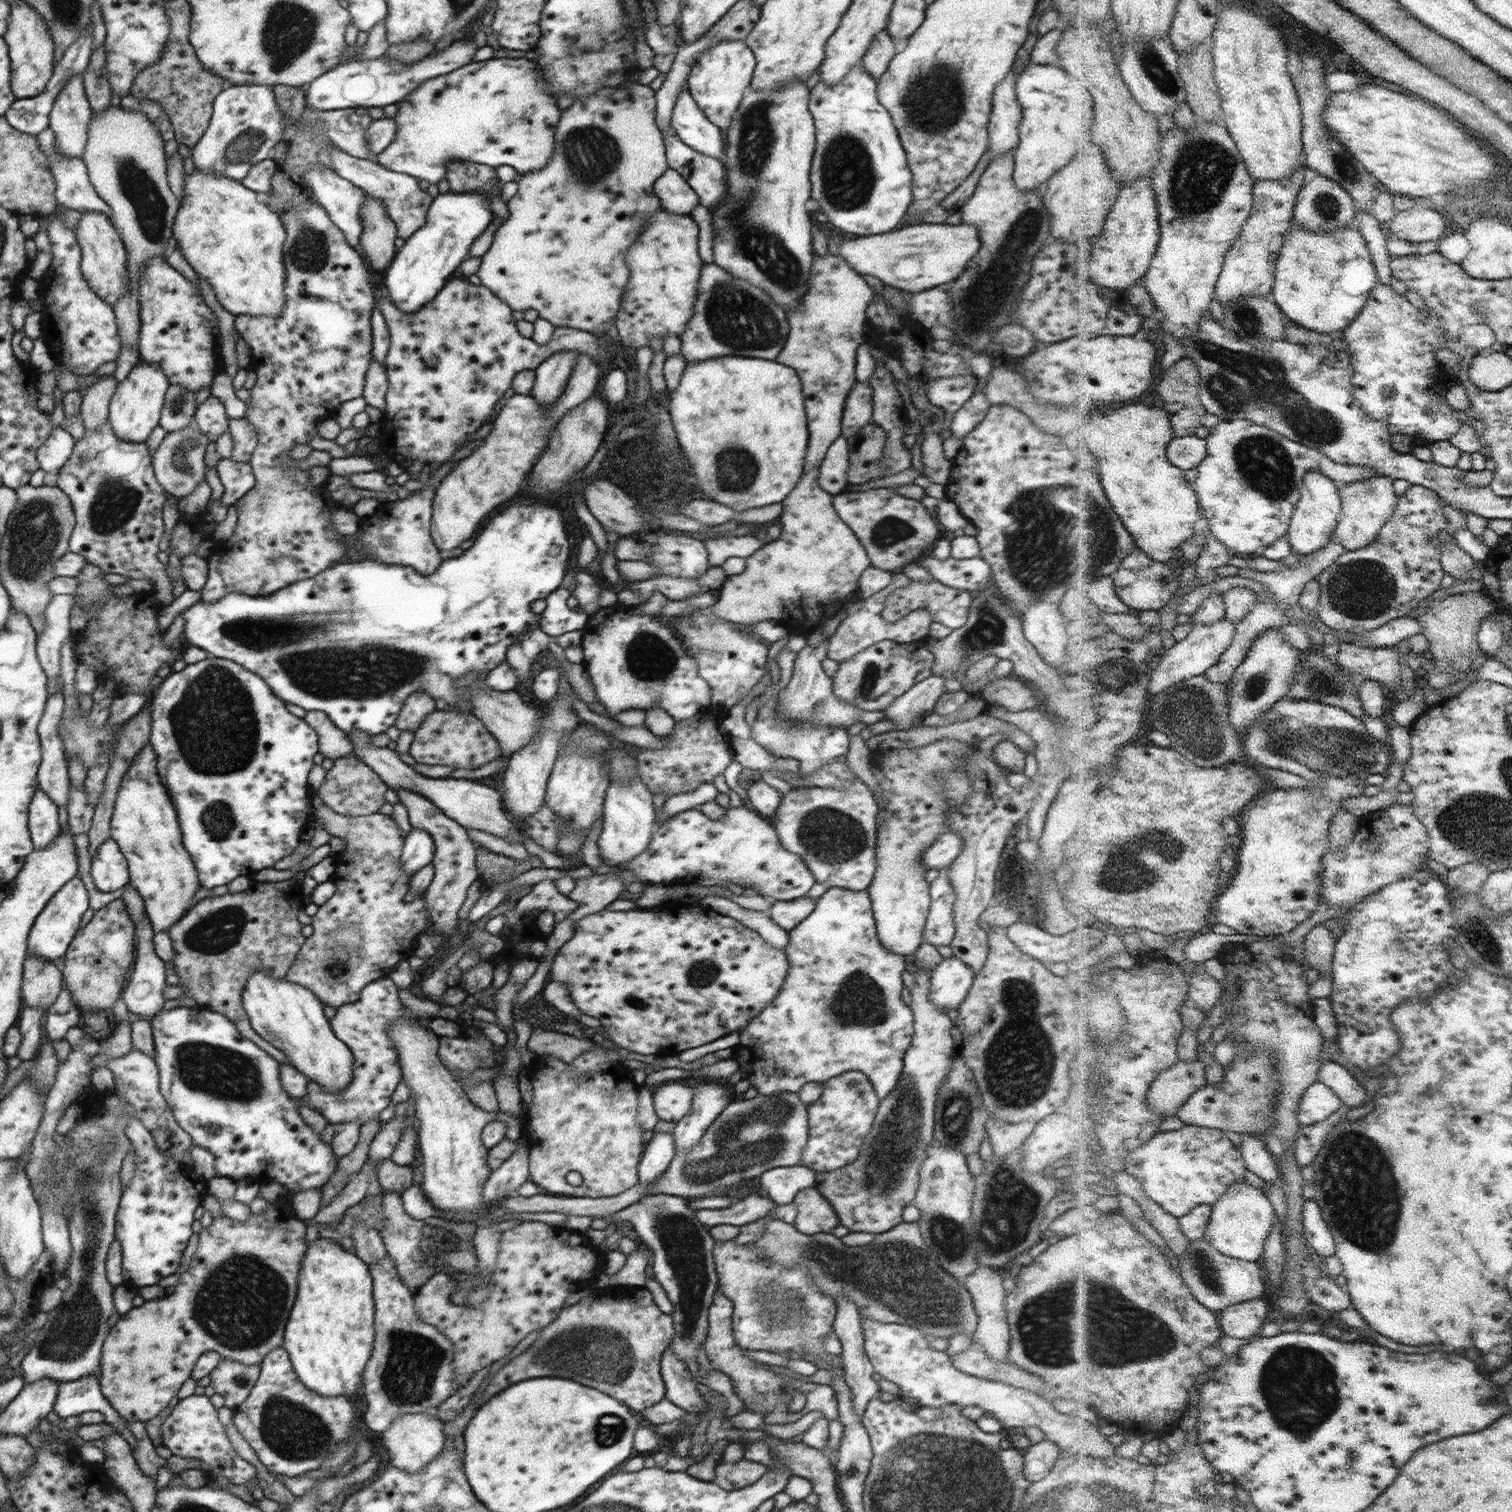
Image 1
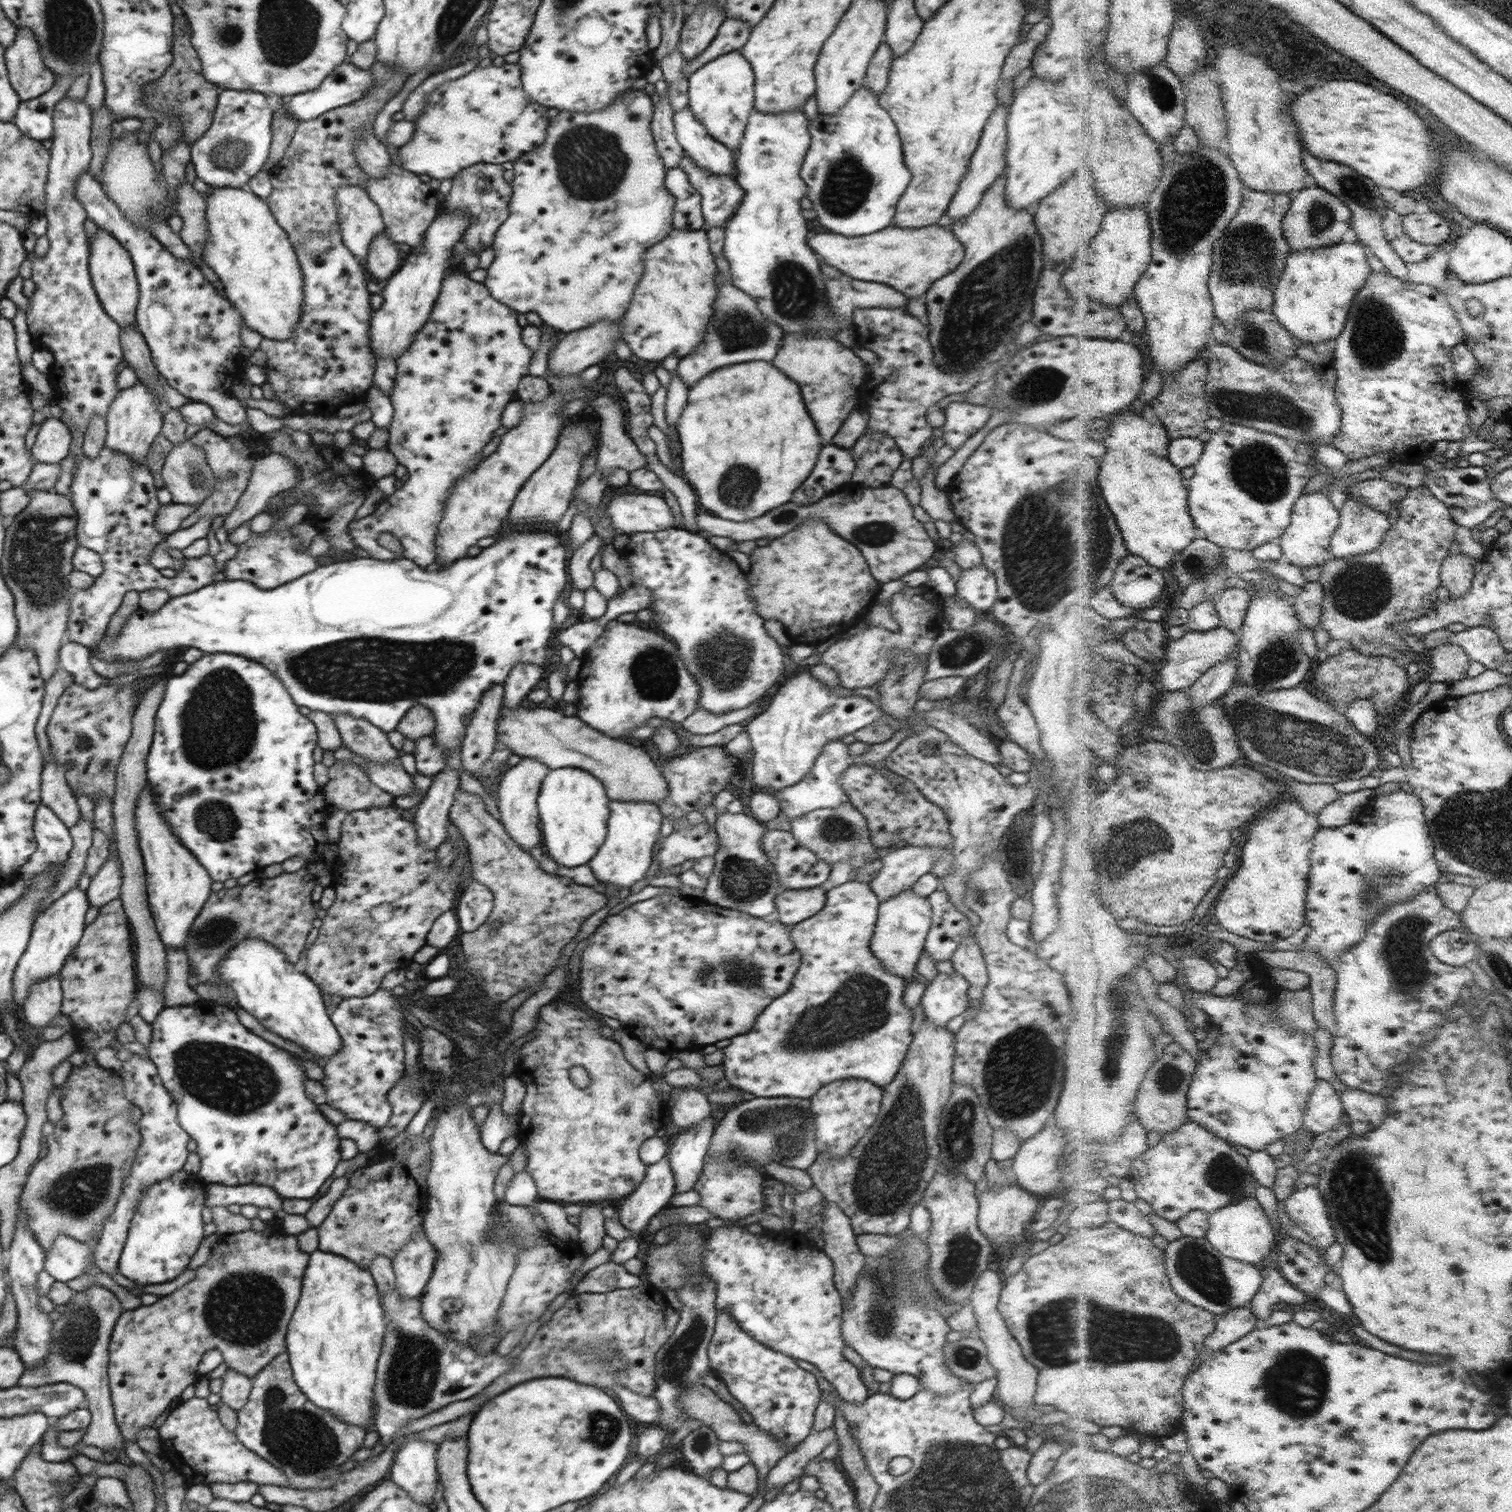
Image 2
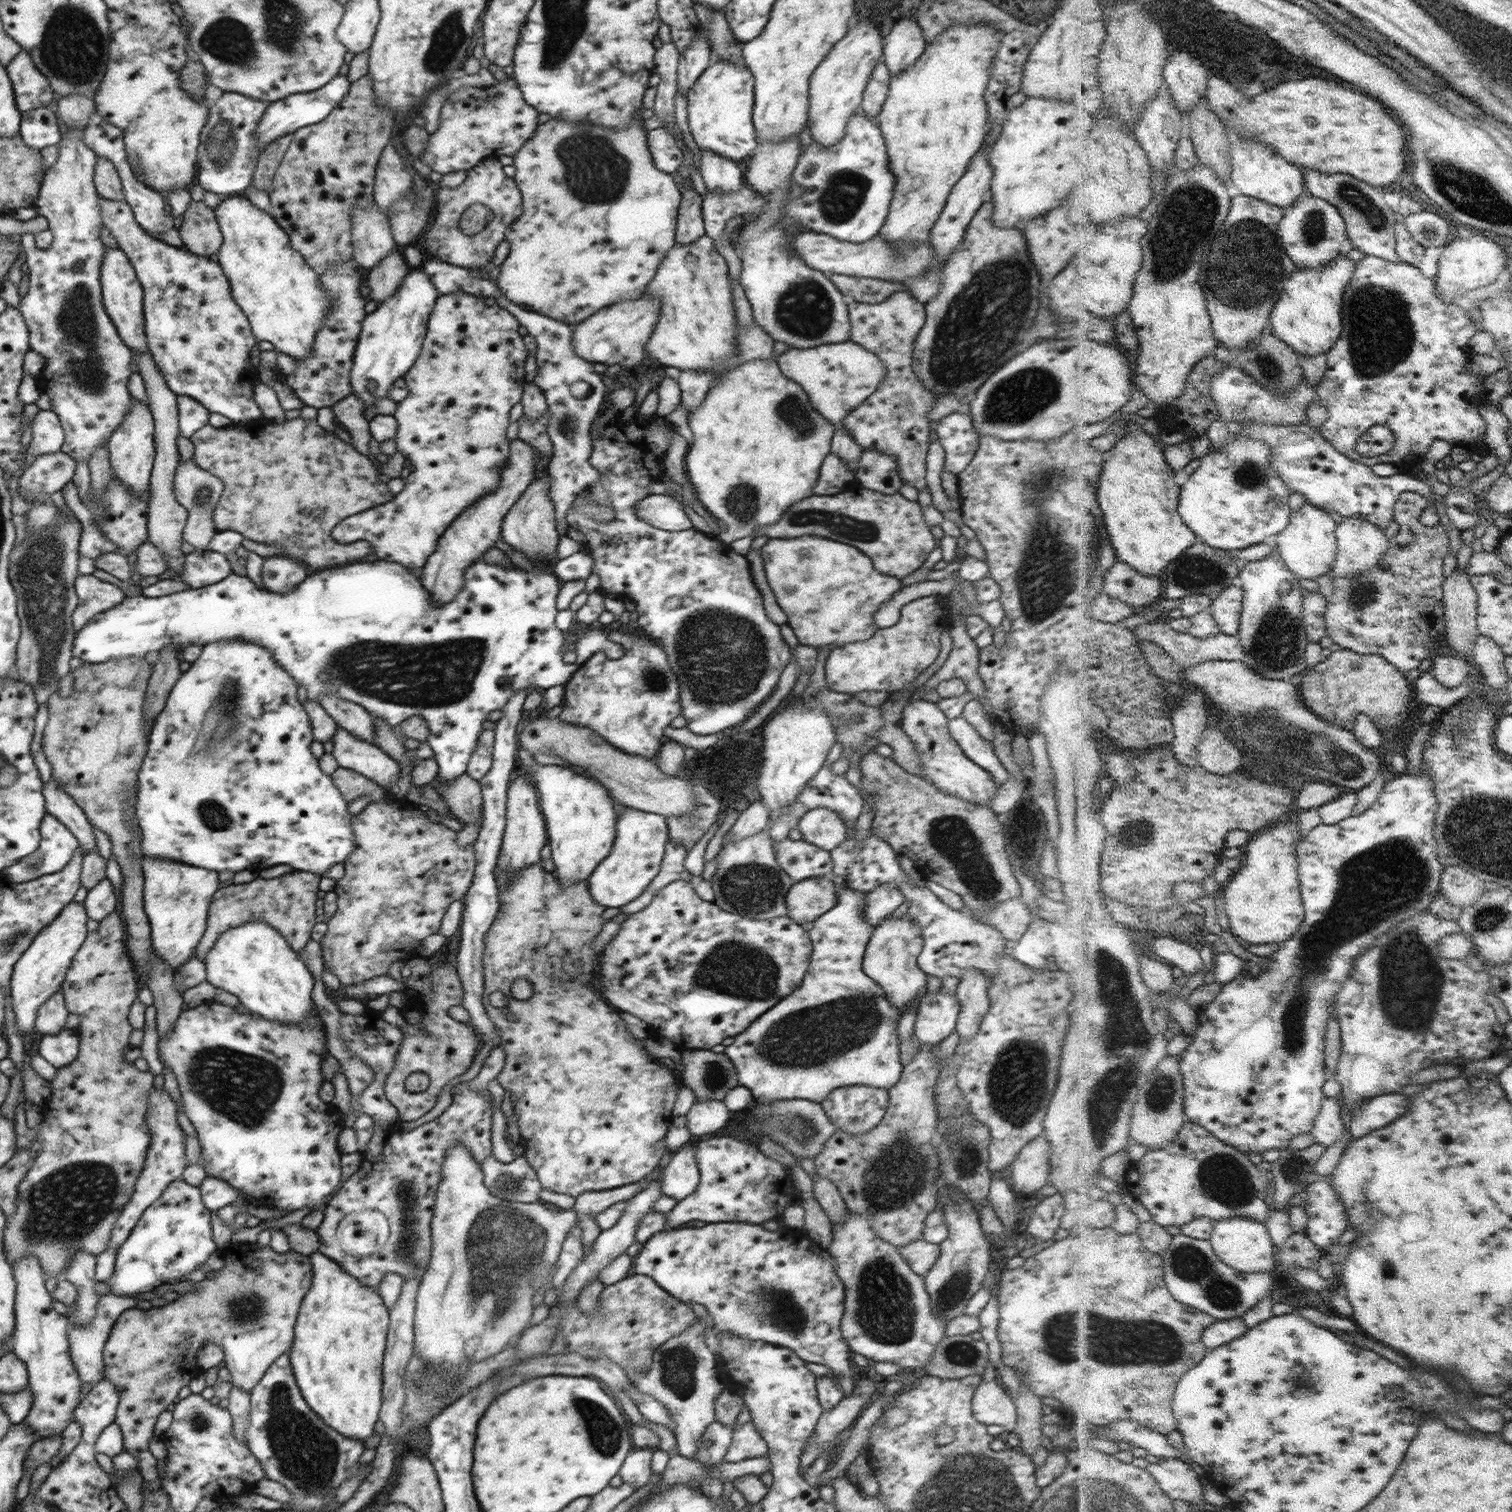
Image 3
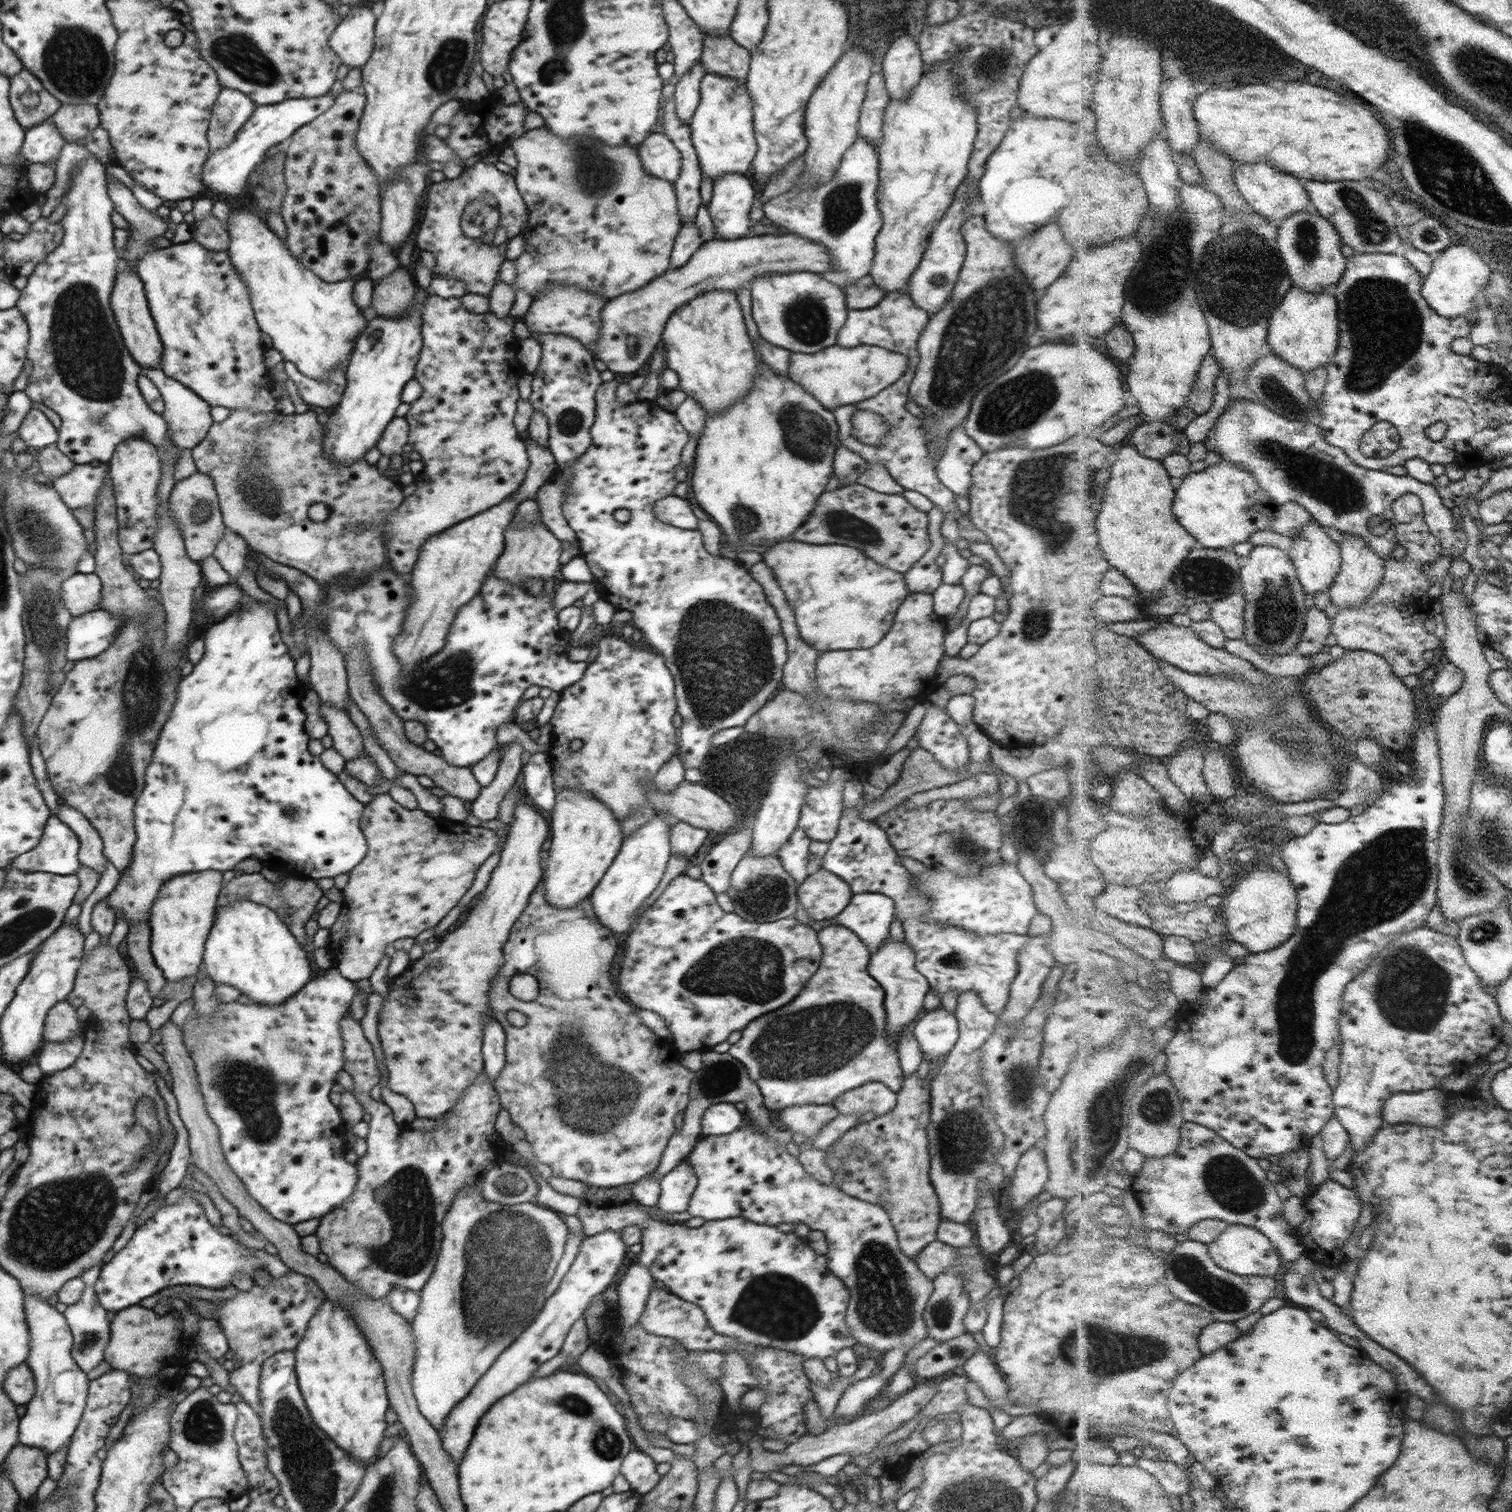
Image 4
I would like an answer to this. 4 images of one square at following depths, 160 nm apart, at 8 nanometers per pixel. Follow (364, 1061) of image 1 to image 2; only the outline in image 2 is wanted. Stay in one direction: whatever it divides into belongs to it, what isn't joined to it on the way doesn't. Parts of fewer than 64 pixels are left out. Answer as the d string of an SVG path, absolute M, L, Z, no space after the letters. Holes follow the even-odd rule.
M381 987L370 996L343 999L343 1001L338 1006L330 1009L329 1017L334 1023L334 1026L337 1028L337 1031L340 1033L341 1039L343 1040L343 1045L338 1054L335 1054L330 1059L328 1059L328 1063L323 1068L326 1078L324 1078L324 1080L322 1080L321 1082L324 1086L324 1089L326 1089L326 1104L332 1107L334 1110L340 1110L340 1112L345 1114L347 1119L364 1121L376 1127L376 1129L378 1130L384 1128L384 1126L388 1124L388 1120L390 1120L389 1118L390 1116L392 1116L392 1106L388 1101L388 1092L392 1091L394 1085L396 1085L396 1083L398 1083L398 1081L402 1079L402 1076L404 1076L406 1072L404 1064L404 1035L406 1034L406 1032L404 1031L405 1024L402 1023L402 1019L404 1017L402 1012L404 1009L405 1008L400 1005L400 1001L396 1000L394 995L392 995L389 990Z

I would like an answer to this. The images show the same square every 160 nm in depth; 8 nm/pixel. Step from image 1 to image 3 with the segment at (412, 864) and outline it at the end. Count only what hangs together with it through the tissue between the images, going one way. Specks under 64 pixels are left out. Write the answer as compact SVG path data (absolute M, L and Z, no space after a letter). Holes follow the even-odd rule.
M484 559L472 563L466 570L464 586L456 594L454 600L446 604L434 604L430 592L420 584L420 573L413 569L408 570L402 564L394 562L360 562L344 568L324 568L314 574L309 574L296 588L292 588L286 594L278 594L267 589L261 590L246 575L240 576L232 572L220 582L206 586L176 592L169 596L160 598L146 598L143 595L134 595L124 598L120 605L94 616L94 619L87 623L80 632L75 633L71 654L73 657L80 657L83 661L92 664L100 664L109 661L120 661L128 658L144 659L149 652L159 652L171 645L186 648L191 645L208 645L216 641L246 641L248 643L260 645L272 655L276 661L294 680L297 686L306 688L306 698L310 702L317 702L325 692L327 694L337 694L344 700L349 700L364 707L370 715L384 720L390 727L399 726L404 720L412 716L420 716L429 728L430 748L435 752L434 758L437 760L439 771L437 778L441 782L451 782L467 772L467 764L471 757L471 752L476 748L480 733L483 731L482 725L489 720L489 714L501 708L512 698L514 692L526 687L536 685L538 688L547 689L558 684L566 684L570 677L580 668L578 664L564 663L564 634L556 627L556 616L558 614L557 597L562 586L559 578L552 573L555 560L542 559L534 561L532 570L520 567L506 567L501 564L491 564Z

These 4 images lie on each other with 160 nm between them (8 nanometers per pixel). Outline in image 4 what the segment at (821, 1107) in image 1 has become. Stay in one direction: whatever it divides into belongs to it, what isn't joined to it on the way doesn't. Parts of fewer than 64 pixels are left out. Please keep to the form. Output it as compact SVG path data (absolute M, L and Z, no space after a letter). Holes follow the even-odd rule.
M872 1082L844 1092L832 1104L840 1115L850 1116L850 1114L872 1112L879 1117L891 1113L896 1107L896 1102L896 1092L884 1087L882 1083Z

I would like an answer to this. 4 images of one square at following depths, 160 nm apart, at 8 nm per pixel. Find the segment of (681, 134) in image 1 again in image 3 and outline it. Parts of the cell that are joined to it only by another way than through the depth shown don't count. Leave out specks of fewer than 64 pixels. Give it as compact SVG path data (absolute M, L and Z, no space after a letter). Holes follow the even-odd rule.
M701 149L700 173L708 191L731 193L746 186L745 177L732 159Z

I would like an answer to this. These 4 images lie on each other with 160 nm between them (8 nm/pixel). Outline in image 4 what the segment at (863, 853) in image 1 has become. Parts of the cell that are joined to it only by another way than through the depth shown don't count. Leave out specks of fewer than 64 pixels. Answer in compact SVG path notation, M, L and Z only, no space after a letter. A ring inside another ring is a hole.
M832 768L830 774L827 785L809 787L797 826L811 840L834 843L844 808L842 790L846 780L842 779L843 768Z

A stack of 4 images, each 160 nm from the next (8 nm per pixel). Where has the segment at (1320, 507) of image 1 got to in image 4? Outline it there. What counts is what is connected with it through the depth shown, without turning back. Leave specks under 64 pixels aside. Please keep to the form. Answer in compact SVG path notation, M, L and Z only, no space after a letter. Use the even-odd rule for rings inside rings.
M1316 519L1311 520L1297 533L1292 533L1291 537L1293 538L1293 549L1290 553L1295 560L1299 577L1307 594L1315 596L1325 591L1330 593L1343 567L1343 545L1336 542L1326 532L1326 527Z

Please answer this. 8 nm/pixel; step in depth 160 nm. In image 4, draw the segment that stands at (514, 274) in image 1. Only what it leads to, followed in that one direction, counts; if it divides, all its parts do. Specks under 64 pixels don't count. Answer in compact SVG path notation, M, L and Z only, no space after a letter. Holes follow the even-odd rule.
M548 128L527 131L510 147L518 161L513 178L528 211L528 220L521 232L526 248L513 260L517 272L512 286L515 290L526 290L534 299L551 286L561 284L579 286L609 300L646 286L671 268L670 256L682 225L675 186L644 172L638 148L606 146L602 140L578 136L576 150L576 136L560 138Z

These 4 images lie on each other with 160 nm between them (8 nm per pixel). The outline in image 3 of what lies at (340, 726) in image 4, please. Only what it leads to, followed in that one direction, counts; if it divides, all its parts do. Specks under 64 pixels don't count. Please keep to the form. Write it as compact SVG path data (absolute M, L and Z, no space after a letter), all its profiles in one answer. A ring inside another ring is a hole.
M338 728L331 741L334 743L331 754L340 767L357 772L381 787L401 773L402 766L397 760L376 744L360 740L347 730Z

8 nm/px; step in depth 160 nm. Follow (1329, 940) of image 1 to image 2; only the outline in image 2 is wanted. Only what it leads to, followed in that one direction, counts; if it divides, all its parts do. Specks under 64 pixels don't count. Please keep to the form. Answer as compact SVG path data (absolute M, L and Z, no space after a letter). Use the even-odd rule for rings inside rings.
M1316 949L1313 951L1258 951L1254 954L1255 957L1260 959L1263 964L1268 964L1273 967L1288 968L1299 970L1309 974L1311 978L1310 991L1313 993L1312 1008L1317 1024L1320 1027L1327 1028L1333 1032L1333 1035L1338 1032L1338 1016L1336 1014L1335 1002L1337 986L1339 983L1339 971L1337 967L1332 966Z

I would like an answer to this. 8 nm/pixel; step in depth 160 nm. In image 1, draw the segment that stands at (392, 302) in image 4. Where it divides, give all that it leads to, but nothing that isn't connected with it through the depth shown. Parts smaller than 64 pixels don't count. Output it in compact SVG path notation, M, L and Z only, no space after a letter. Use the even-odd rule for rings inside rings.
M366 194L359 217L364 231L360 238L360 245L362 246L364 257L366 256L366 260L370 264L370 268L378 272L384 270L384 268L388 268L388 265L393 261L394 255L398 252L395 246L397 226L387 215L384 201L378 197Z

